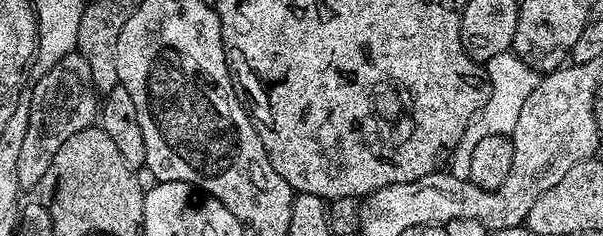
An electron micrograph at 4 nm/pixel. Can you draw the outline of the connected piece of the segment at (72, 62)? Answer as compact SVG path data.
M75 51L64 55L36 83L28 111L28 127L24 131L24 143L20 143L20 155L16 163L16 179L19 190L33 190L44 179L44 171L52 163L52 155L60 151L60 143L76 131L84 131L95 124L100 113L100 97L94 88L88 63Z

